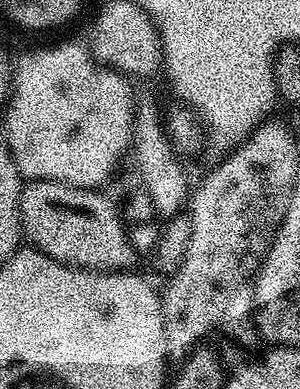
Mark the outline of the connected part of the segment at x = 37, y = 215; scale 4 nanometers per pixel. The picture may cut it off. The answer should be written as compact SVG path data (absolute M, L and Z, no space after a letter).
M31 181L21 190L21 231L40 253L79 269L116 273L134 268L137 253L125 234L122 214L95 189L80 189L58 181Z

